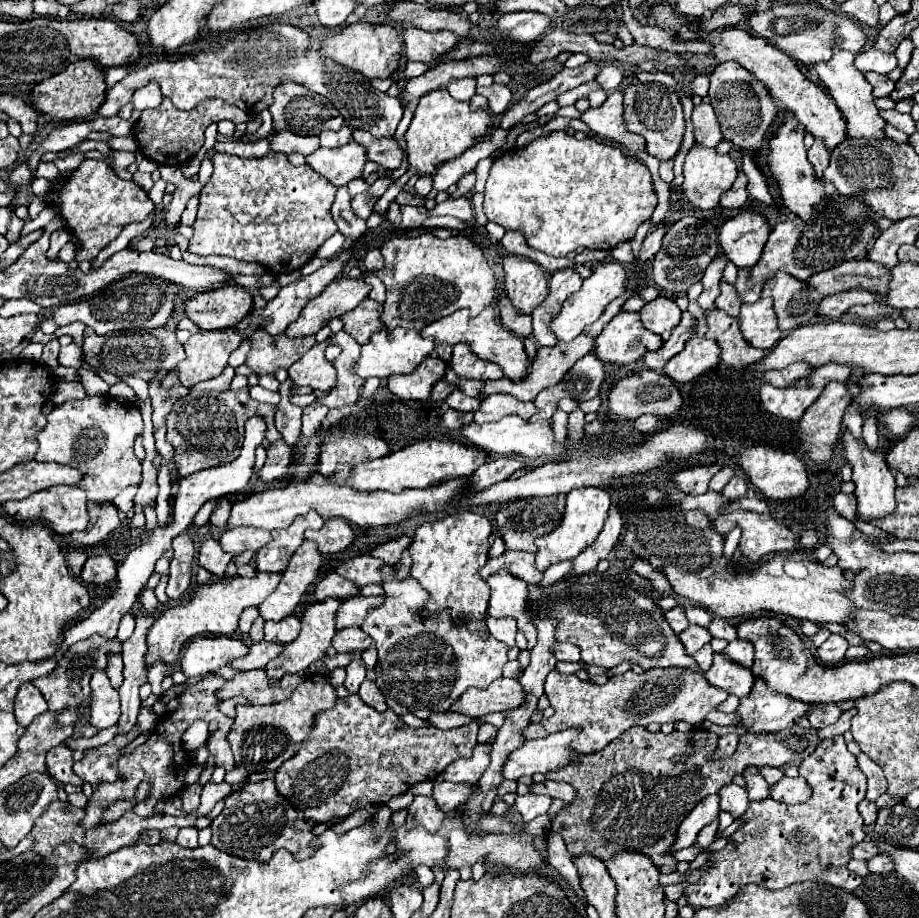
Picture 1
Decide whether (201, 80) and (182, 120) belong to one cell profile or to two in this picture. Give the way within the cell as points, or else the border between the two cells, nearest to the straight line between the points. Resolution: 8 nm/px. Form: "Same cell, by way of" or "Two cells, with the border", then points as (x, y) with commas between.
Two cells, with the border (165, 98), (170, 98), (170, 101), (178, 109), (184, 111), (192, 110), (203, 100), (220, 98), (226, 101), (226, 103), (239, 107), (250, 115)

